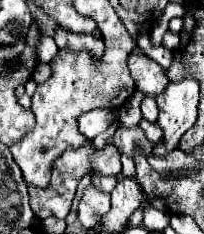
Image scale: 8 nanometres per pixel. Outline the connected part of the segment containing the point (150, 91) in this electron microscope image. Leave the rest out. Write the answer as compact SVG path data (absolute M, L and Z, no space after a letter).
M131 53L127 63L129 63L131 77L137 83L137 91L143 91L147 97L159 97L167 89L169 79L163 67L159 67L155 61L147 59L145 55Z

